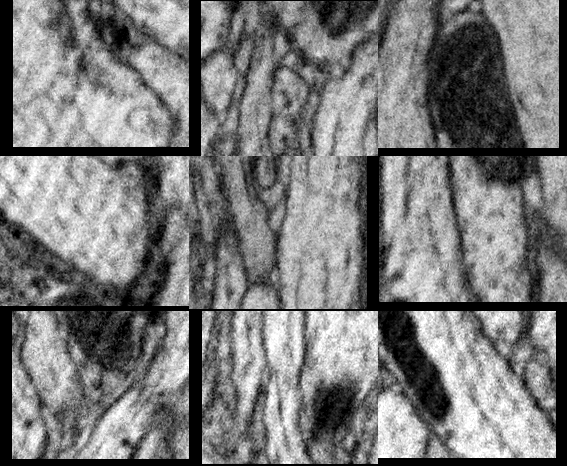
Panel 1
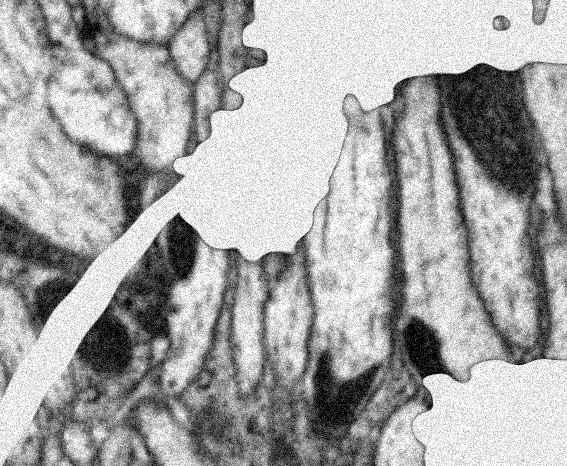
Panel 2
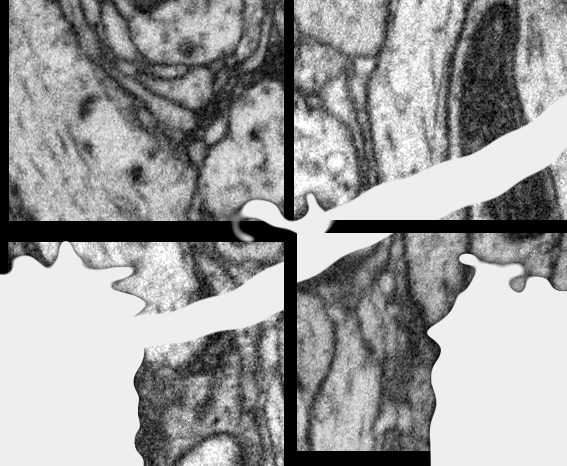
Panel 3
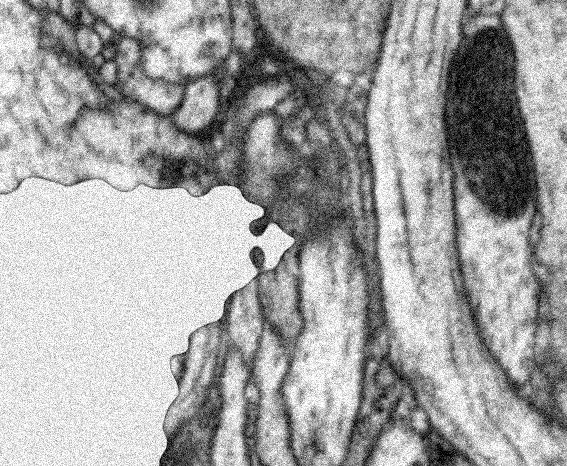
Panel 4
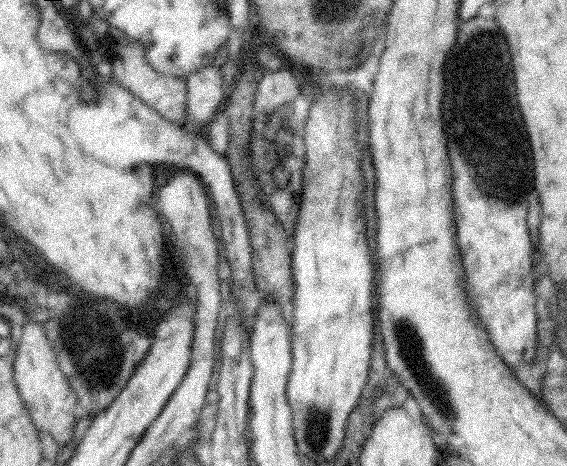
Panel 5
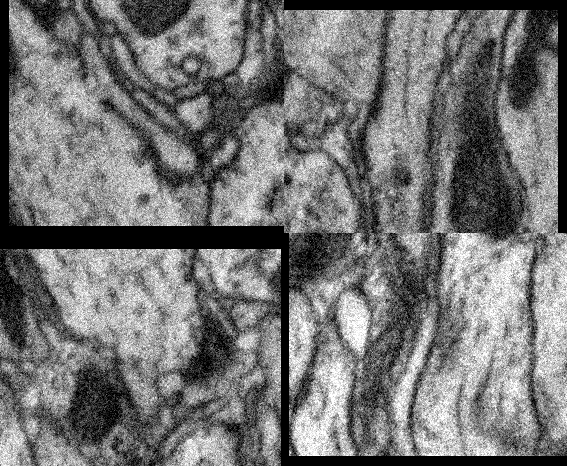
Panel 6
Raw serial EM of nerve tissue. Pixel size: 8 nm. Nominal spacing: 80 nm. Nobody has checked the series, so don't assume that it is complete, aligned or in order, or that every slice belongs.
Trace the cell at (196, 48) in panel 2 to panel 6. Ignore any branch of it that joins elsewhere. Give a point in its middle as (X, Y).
(198, 114)

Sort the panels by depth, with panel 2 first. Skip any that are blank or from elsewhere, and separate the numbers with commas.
2, 1, 5, 4, 3, 6

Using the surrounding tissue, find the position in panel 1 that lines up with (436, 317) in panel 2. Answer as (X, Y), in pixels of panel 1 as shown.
(421, 296)

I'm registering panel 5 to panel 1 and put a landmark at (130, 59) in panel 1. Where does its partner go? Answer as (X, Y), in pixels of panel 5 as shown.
(118, 68)

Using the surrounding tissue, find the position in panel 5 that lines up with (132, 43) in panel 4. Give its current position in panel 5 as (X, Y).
(132, 43)

